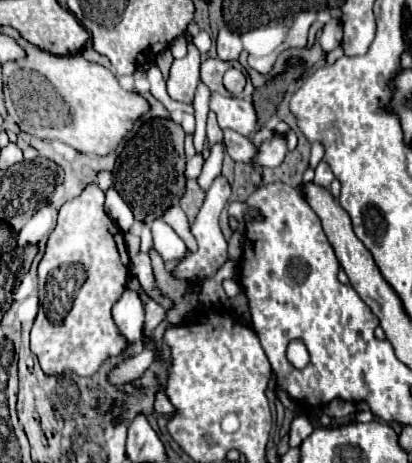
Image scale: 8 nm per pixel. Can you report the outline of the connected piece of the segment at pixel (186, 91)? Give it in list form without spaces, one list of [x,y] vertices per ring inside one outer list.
[[[189,44],[189,52],[185,58],[175,60],[167,78],[167,92],[173,100],[191,104],[197,84],[199,84],[199,62],[201,54],[195,46]]]

